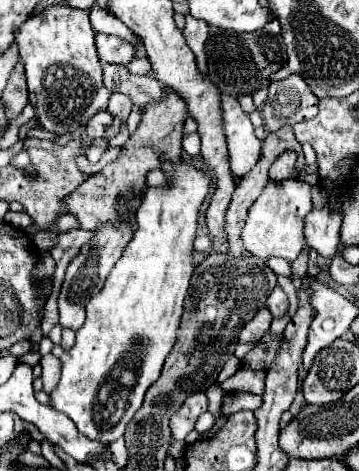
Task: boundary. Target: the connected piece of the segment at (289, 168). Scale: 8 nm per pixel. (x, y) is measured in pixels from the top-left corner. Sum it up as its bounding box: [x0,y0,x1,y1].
[271,150,297,182]

